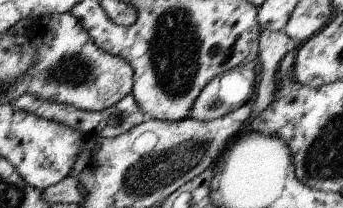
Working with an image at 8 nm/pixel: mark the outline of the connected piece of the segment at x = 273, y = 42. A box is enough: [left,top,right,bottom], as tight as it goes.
[251,29,303,124]

